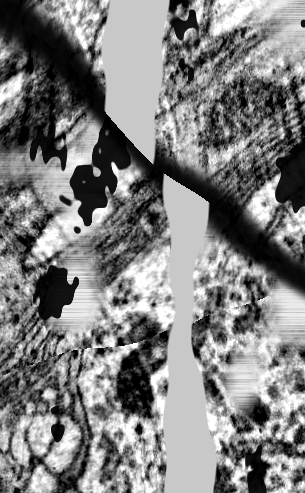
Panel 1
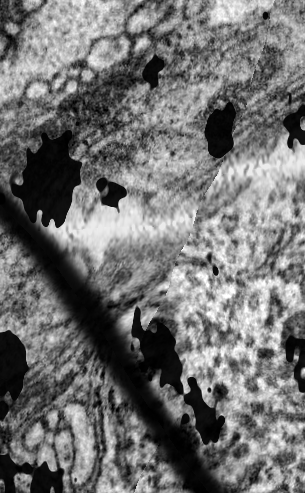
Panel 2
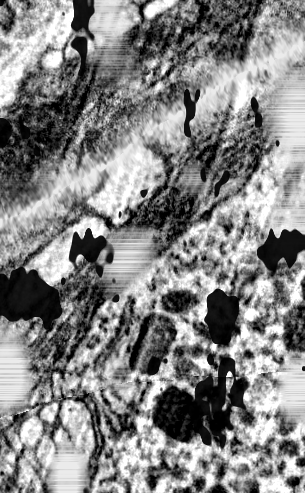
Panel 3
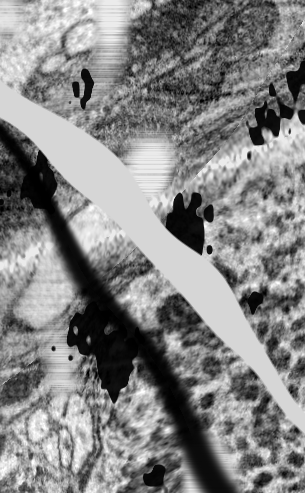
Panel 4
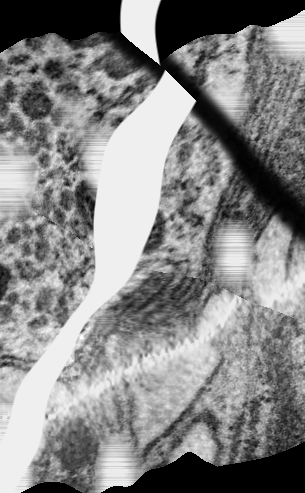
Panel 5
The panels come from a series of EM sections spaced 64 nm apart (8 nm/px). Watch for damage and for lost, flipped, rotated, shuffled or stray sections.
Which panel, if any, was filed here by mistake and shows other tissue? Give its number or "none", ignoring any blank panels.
none

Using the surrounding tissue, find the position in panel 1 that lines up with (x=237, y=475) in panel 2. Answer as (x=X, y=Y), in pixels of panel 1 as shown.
(x=299, y=440)

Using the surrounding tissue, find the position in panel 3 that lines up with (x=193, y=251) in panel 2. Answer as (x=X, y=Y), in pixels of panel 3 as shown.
(x=187, y=256)

